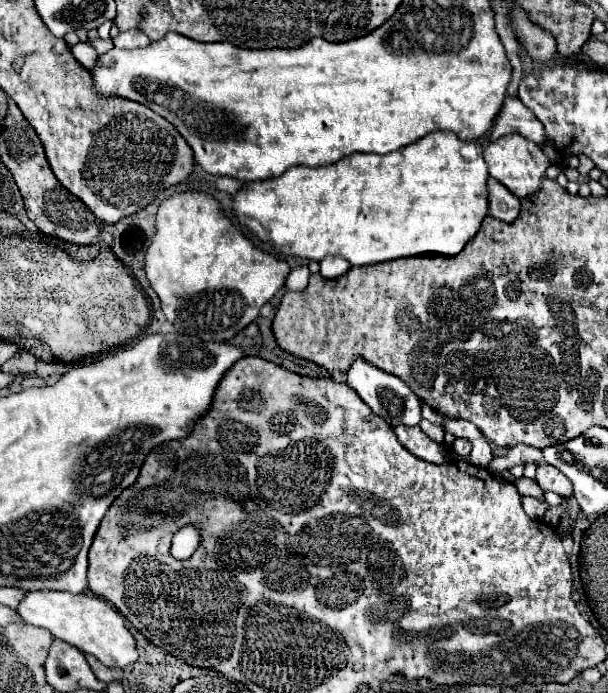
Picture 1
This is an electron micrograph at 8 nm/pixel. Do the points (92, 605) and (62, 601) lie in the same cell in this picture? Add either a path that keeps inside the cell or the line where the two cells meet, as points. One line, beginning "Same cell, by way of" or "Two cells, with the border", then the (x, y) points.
Same cell, by way of (77, 606)

